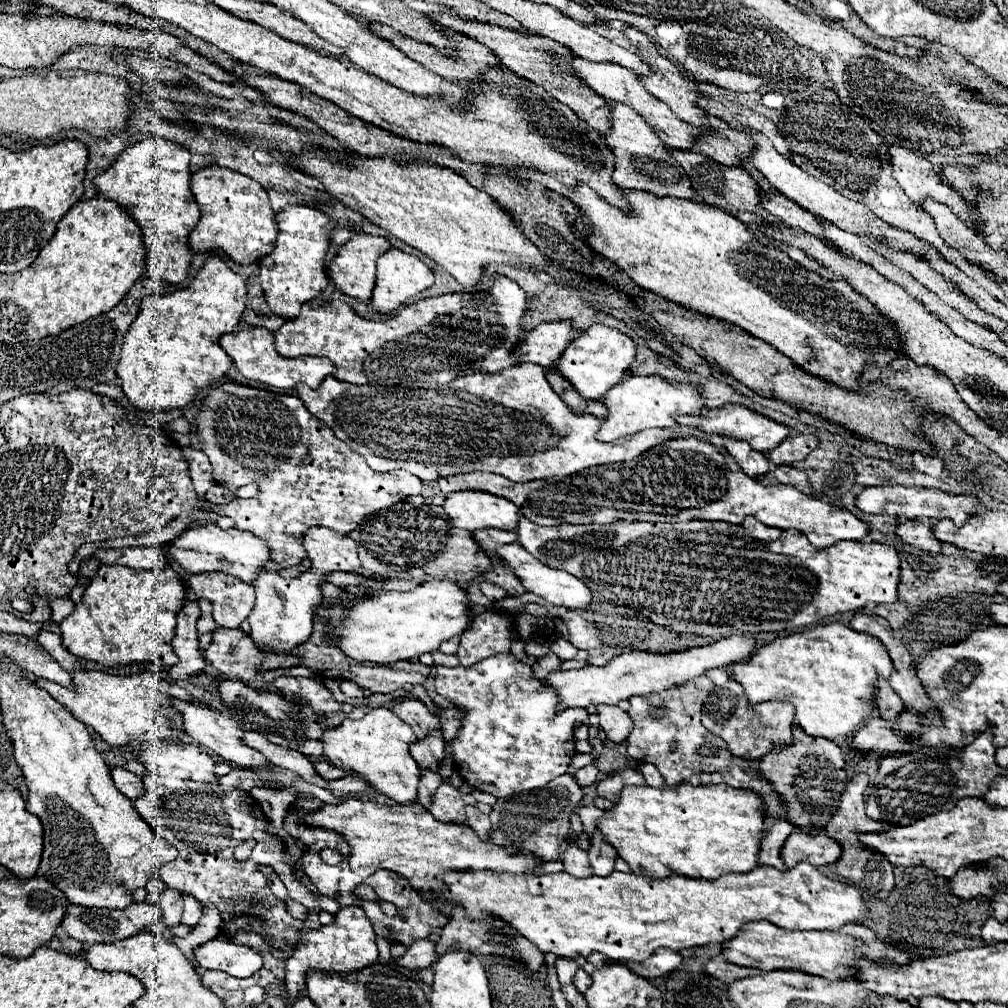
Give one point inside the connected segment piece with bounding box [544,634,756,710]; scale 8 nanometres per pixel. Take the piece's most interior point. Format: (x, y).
(635, 673)

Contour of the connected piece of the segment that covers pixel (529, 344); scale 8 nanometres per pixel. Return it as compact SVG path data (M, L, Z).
M570 322L540 324L534 330L526 332L526 336L516 344L514 354L518 356L518 364L532 362L548 368L560 358L568 342L572 342L576 336L578 332L570 326Z

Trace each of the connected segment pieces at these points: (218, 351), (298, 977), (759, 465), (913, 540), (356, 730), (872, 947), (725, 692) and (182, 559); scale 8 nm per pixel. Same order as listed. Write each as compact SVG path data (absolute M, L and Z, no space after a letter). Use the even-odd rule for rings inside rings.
M210 256L206 264L200 268L196 278L188 288L176 290L168 296L148 296L140 304L140 314L132 322L130 330L124 336L122 358L116 366L116 376L120 378L120 388L124 390L128 402L146 412L164 412L174 408L184 408L192 404L200 388L212 386L226 378L232 368L232 358L220 348L218 340L222 334L230 334L236 330L242 312L246 306L246 284L234 274L220 256Z
M346 906L342 908L330 926L322 926L320 930L302 930L300 944L294 954L286 960L286 1000L294 1002L298 994L306 988L306 974L308 972L338 972L350 974L370 966L378 960L378 950L374 942L374 930L370 920L366 918L360 906Z
M718 436L714 440L720 446L724 446L736 458L736 462L740 464L744 474L748 474L750 478L756 480L760 474L768 474L770 472L770 462L766 460L766 456L756 452L756 450L752 450L748 446L748 442L740 442L740 440L734 440L734 438L724 438L724 436Z
M916 518L916 520L898 520L896 526L896 536L900 536L906 544L916 546L924 552L940 552L940 542L936 538L932 538L932 528L930 528L930 520L928 518Z
M376 708L368 712L362 720L344 720L338 728L324 732L324 754L328 760L344 770L346 774L356 774L368 782L382 796L408 806L416 802L418 796L418 780L420 768L416 760L410 756L410 744L416 742L416 736L406 722L396 718L386 708Z
M752 922L752 924L744 924L740 928L740 932L736 934L736 938L732 938L730 942L722 944L722 954L726 958L726 962L736 964L736 966L746 966L746 968L758 968L758 970L800 970L806 972L810 976L822 976L826 980L840 980L840 978L850 978L852 970L854 970L854 962L860 958L866 958L874 964L884 964L884 958L896 958L896 962L906 964L906 960L914 960L906 950L900 950L892 944L884 944L878 940L878 936L874 934L874 930L860 926L860 924L846 924L838 930L814 930L814 932L788 932L784 928L778 928L770 922Z
M728 680L726 686L714 686L714 690L704 700L702 710L702 724L712 734L718 734L726 744L728 750L744 760L760 760L764 754L772 752L774 748L788 746L792 740L792 726L794 708L790 702L762 702L760 706L752 706L742 696L742 686L734 680Z
M216 524L208 526L192 526L184 530L170 546L164 546L164 552L170 554L186 572L190 574L204 574L204 572L224 572L230 576L240 578L246 584L254 584L258 574L266 568L270 560L268 544L254 534L240 532L238 528L222 530Z

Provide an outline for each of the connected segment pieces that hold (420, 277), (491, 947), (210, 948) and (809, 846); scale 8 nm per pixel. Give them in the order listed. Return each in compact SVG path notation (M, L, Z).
M390 248L386 254L378 258L376 286L372 292L372 310L378 314L392 314L400 304L406 304L410 298L430 288L432 284L434 284L434 274L418 256Z
M454 906L454 918L442 928L442 938L436 942L438 958L452 952L452 950L468 950L470 954L476 954L476 956L502 954L502 956L510 956L514 960L524 962L532 970L538 970L544 964L544 954L540 954L540 950L532 942L528 942L524 936L520 936L516 932L516 928L508 926L508 922L492 918L492 916L472 922L466 918L466 914L458 906Z
M210 940L196 948L196 962L208 970L222 970L234 978L248 978L262 968L262 956L248 946Z
M792 832L788 836L788 842L782 850L782 860L786 868L794 868L798 862L808 862L812 866L824 866L834 864L842 854L842 848L838 842L832 842L824 832L812 836L804 832Z

